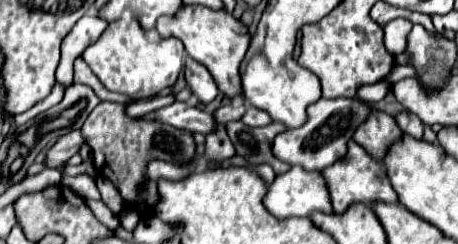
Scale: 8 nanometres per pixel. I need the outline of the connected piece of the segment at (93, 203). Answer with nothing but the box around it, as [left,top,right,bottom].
[85,198,119,228]

